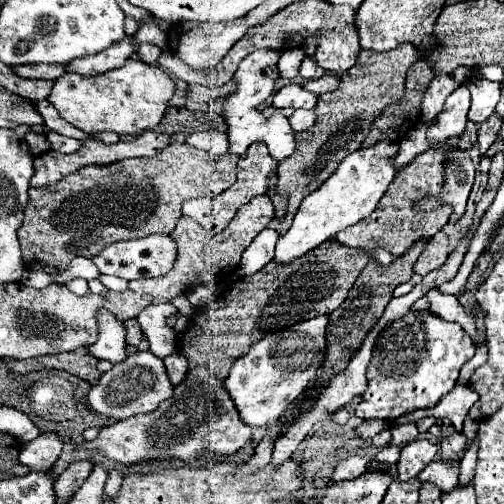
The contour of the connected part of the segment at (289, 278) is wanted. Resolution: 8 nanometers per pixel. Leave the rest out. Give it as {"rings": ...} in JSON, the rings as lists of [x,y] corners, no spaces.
{"rings":[[[325,241],[291,265],[277,267],[271,261],[261,271],[241,277],[213,303],[201,309],[199,315],[193,315],[193,329],[187,329],[183,337],[179,337],[181,353],[189,359],[189,367],[207,363],[213,375],[225,379],[233,361],[245,355],[255,339],[261,339],[269,331],[335,311],[345,301],[367,261],[369,255],[363,249],[351,249],[339,241]]]}

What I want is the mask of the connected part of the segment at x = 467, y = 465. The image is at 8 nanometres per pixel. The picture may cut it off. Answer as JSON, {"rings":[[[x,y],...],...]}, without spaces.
{"rings":[[[475,435],[475,439],[471,441],[471,445],[467,447],[463,459],[459,461],[459,485],[465,485],[473,479],[475,473],[475,461],[477,461],[477,449],[479,449],[479,439]]]}

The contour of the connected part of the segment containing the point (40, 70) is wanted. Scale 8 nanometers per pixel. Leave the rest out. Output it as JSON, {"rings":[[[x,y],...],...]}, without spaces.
{"rings":[[[19,65],[13,67],[13,71],[17,71],[19,77],[25,79],[57,79],[61,75],[65,75],[65,67],[63,65]]]}

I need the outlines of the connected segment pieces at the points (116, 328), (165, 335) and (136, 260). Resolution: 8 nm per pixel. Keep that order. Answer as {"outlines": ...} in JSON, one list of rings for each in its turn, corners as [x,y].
{"outlines":[[[[97,311],[99,335],[95,345],[89,347],[89,353],[97,359],[107,359],[111,363],[119,363],[127,357],[125,343],[125,323],[119,321],[111,311]]],[[[163,303],[163,305],[149,305],[137,317],[141,331],[149,341],[149,351],[161,359],[175,351],[175,333],[165,323],[165,319],[175,313],[177,309],[171,303]]],[[[149,235],[149,237],[141,237],[141,239],[111,243],[97,257],[93,257],[93,263],[105,275],[115,275],[115,277],[133,281],[133,279],[143,279],[143,277],[165,275],[169,269],[173,269],[175,259],[177,259],[177,243],[171,235]]]]}

